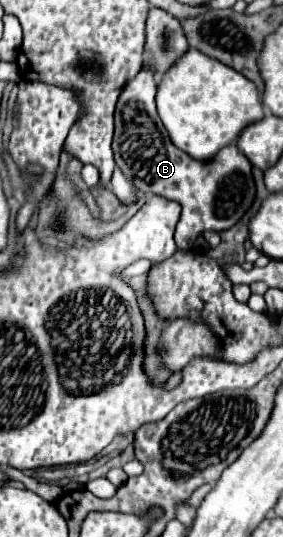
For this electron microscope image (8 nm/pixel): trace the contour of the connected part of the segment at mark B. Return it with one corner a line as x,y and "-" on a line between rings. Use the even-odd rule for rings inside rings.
144,64
142,70
134,76
134,80
126,82
126,86
120,92
118,104
116,104
116,112
114,112
116,130
114,130
114,142
112,142
114,160
116,160
116,166
122,170
122,174
138,190
142,190
144,194
152,192
152,194
158,194
162,198
176,200
182,206
182,222
176,226
176,244
178,244
178,248
186,250
196,242
196,238
202,232
206,232
206,224
216,224
216,232
220,232
220,230
232,228
244,216
244,212
250,208
250,204
254,200
254,182
252,182
252,172
250,172
252,166
246,160
246,156
240,154
236,144
224,146
208,162
194,160
186,152
178,150
170,142
170,136
168,136
168,132
166,132
158,112
156,112
154,96
156,96
156,70
152,64

